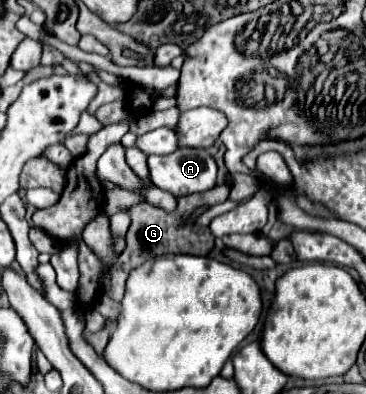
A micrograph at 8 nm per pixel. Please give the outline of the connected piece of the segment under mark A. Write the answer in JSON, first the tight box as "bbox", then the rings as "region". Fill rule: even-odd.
{"bbox":[148,147,218,197],"region":[[[180,147],[170,155],[148,155],[148,169],[150,169],[150,181],[156,187],[174,193],[176,197],[204,193],[206,189],[212,189],[216,185],[216,173],[218,173],[214,157],[206,149],[190,149],[190,147]]]}

